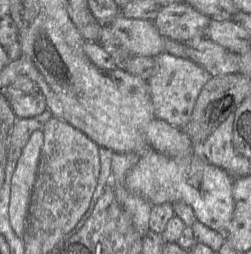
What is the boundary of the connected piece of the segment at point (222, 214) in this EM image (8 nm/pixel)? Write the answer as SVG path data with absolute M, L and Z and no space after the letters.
M153 150L141 154L137 164L125 177L126 188L132 194L152 205L184 202L193 209L196 220L225 234L235 207L233 181L234 178L229 173L207 163L204 158L191 155L189 160L179 160Z

